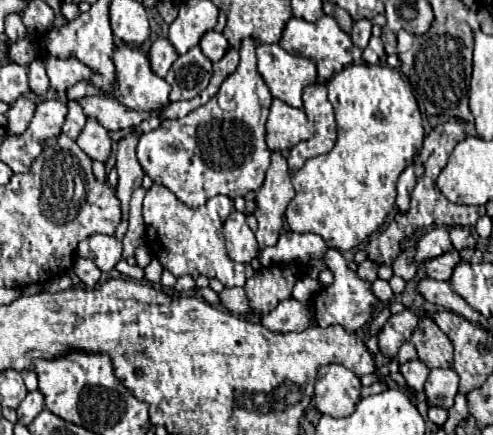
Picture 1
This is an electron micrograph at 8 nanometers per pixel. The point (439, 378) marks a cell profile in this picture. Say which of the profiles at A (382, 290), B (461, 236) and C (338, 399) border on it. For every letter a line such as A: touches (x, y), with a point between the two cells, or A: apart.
A: apart
B: apart
C: apart

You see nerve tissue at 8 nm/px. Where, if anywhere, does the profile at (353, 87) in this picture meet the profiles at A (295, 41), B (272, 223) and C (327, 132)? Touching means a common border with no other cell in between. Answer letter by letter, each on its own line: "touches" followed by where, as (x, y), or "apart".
A: touches (343, 68)
B: touches (290, 201)
C: touches (336, 132)

